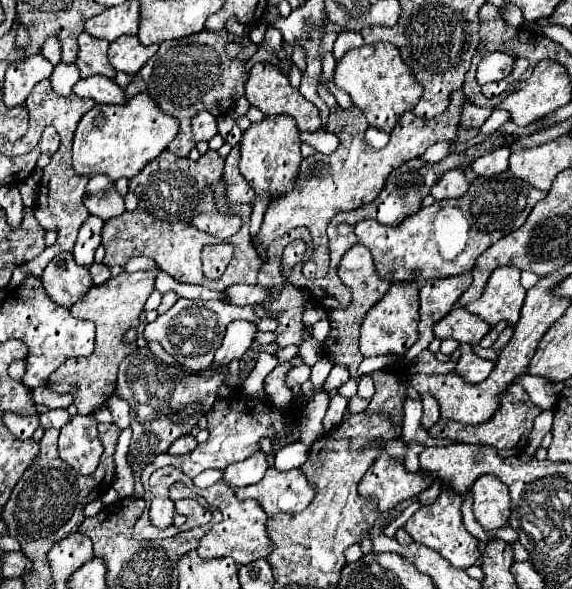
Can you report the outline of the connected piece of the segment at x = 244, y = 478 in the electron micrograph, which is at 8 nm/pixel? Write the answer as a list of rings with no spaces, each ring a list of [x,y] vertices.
[[[257,451],[257,455],[251,455],[249,459],[241,463],[233,463],[223,471],[223,481],[231,487],[245,487],[253,485],[263,479],[267,471],[267,455],[263,451]]]

